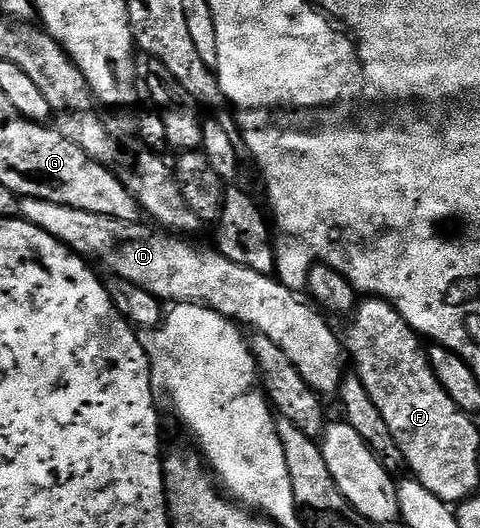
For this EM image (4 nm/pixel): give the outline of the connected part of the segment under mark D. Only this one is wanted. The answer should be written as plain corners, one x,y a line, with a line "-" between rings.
22,198
19,203
19,215
26,223
34,223
39,229
43,229
47,233
51,233
51,237
55,237
65,247
69,247
72,251
77,252
78,255
84,257
86,260
94,261
98,259
107,270
113,271
112,273
118,279
126,279
131,281
131,285
135,285
139,289
147,289
147,293
151,293
155,298
168,301
170,304
175,303
202,303
204,307
210,307
212,311
218,311
219,314
225,315
228,319
236,321
238,324
246,325
250,323
254,328
252,329
256,334
267,337
271,341
275,341
275,345
279,345
283,349
283,353
287,353
287,357
291,357
291,365
295,365
295,369
299,369
299,373
303,377
303,381
307,381
307,385
311,385
311,389
317,392
322,397
328,395
336,396
341,389
341,379
347,374
347,352
342,336
333,332
333,327
328,323
326,316
312,302
301,300
302,296
289,288
285,283
273,275
264,275
263,273
255,273
255,269
247,269
247,265
237,265
235,261
227,261
227,257
223,257
220,251
210,249
204,251
201,247
192,247
188,238
182,237
177,233
170,233
165,229
154,229
152,226
145,227
141,223
124,223
118,219
111,217
103,217
99,213
83,213
83,209
71,209
67,205
57,205
51,201
43,201
42,199
27,199

